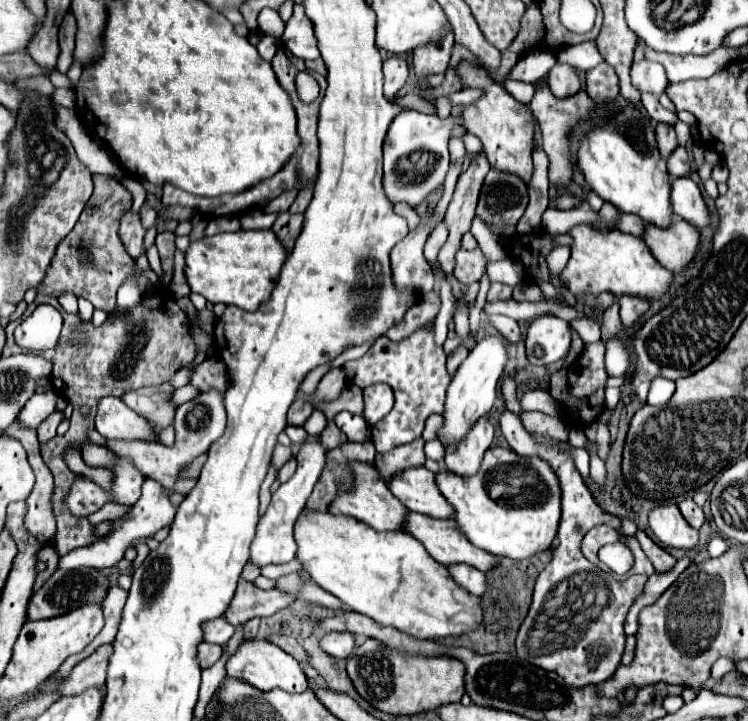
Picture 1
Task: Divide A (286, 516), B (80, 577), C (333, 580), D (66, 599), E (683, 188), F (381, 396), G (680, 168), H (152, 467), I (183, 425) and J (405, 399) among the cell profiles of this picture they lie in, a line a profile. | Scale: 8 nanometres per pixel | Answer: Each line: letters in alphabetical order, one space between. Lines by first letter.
A
B D
C
E
F
G
H I
J

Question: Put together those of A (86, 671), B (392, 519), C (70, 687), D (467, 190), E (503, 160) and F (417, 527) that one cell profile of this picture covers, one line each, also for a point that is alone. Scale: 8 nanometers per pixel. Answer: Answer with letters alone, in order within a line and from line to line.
A C
B
D
E
F

